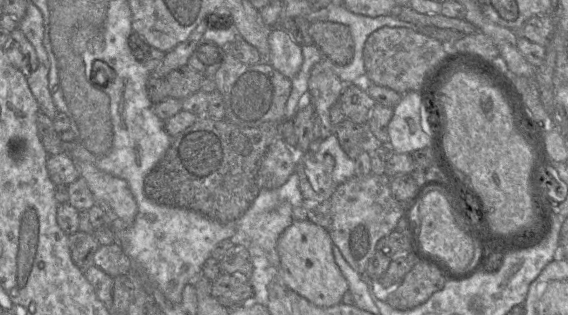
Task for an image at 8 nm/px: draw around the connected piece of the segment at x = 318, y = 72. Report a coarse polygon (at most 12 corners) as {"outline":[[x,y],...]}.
{"outline":[[324,57],[308,79],[310,103],[320,120],[320,140],[334,133],[330,109],[345,83]]}

